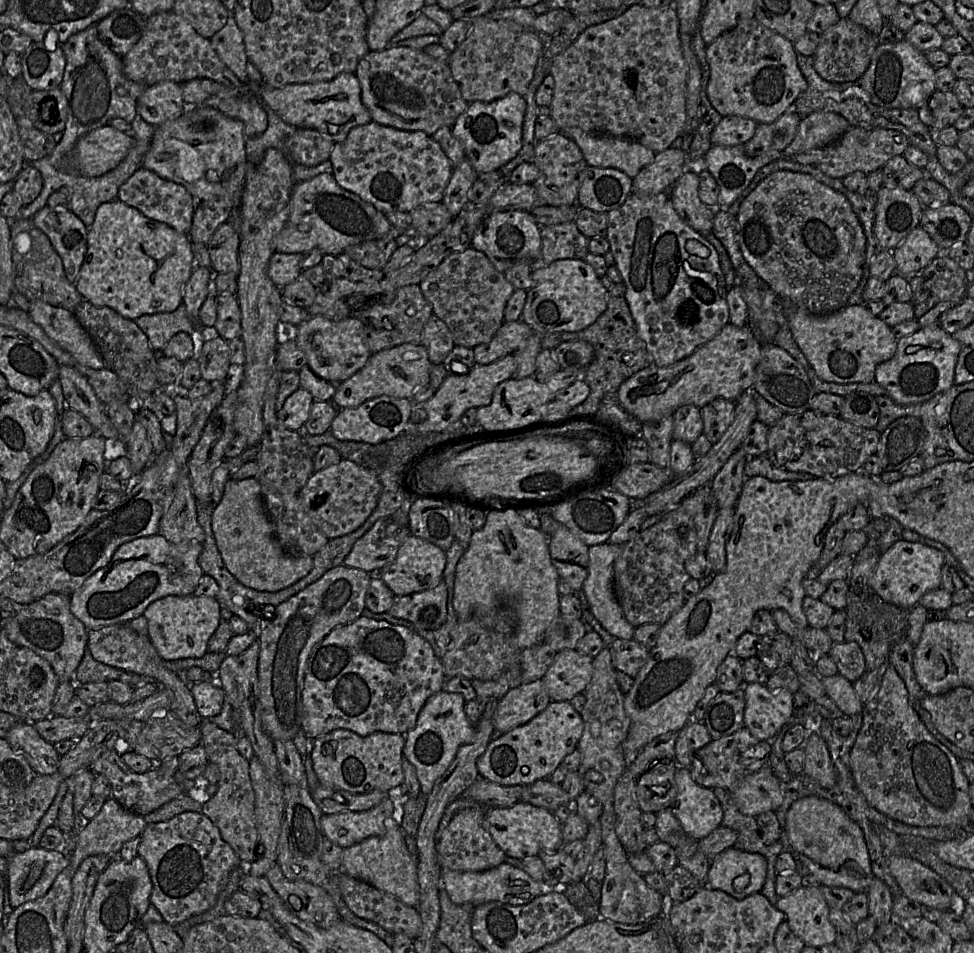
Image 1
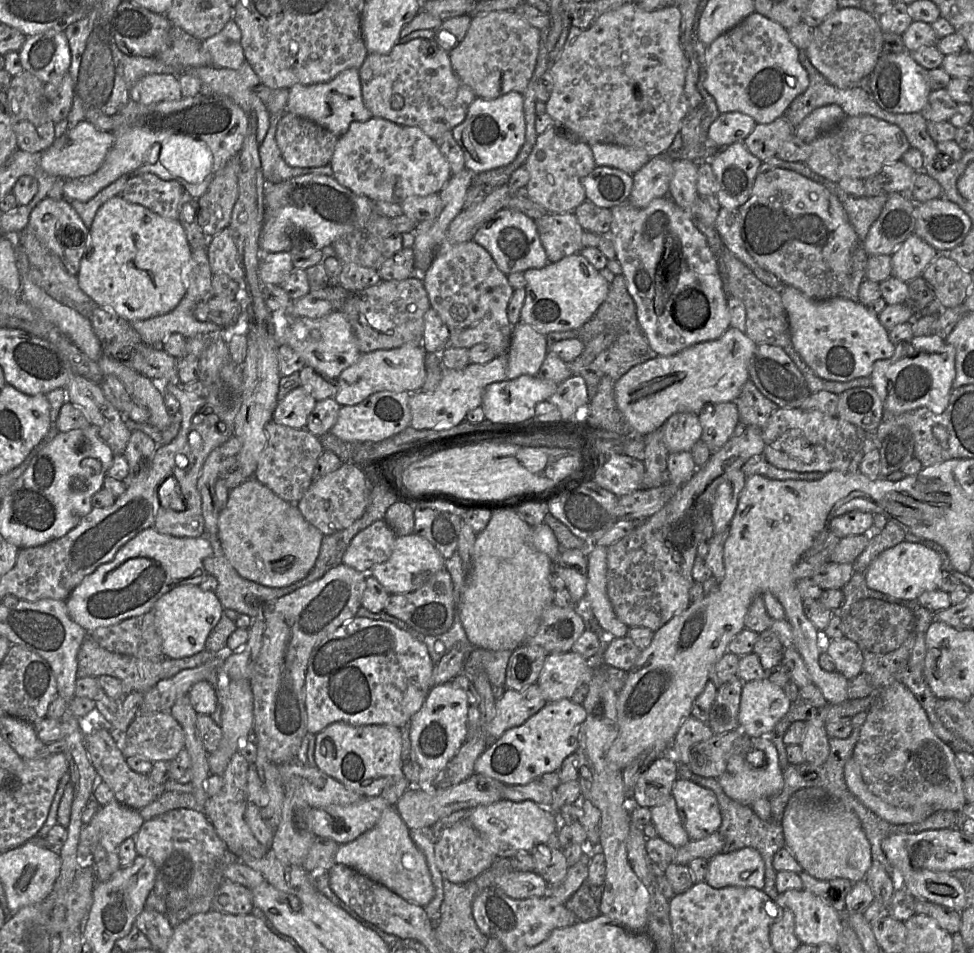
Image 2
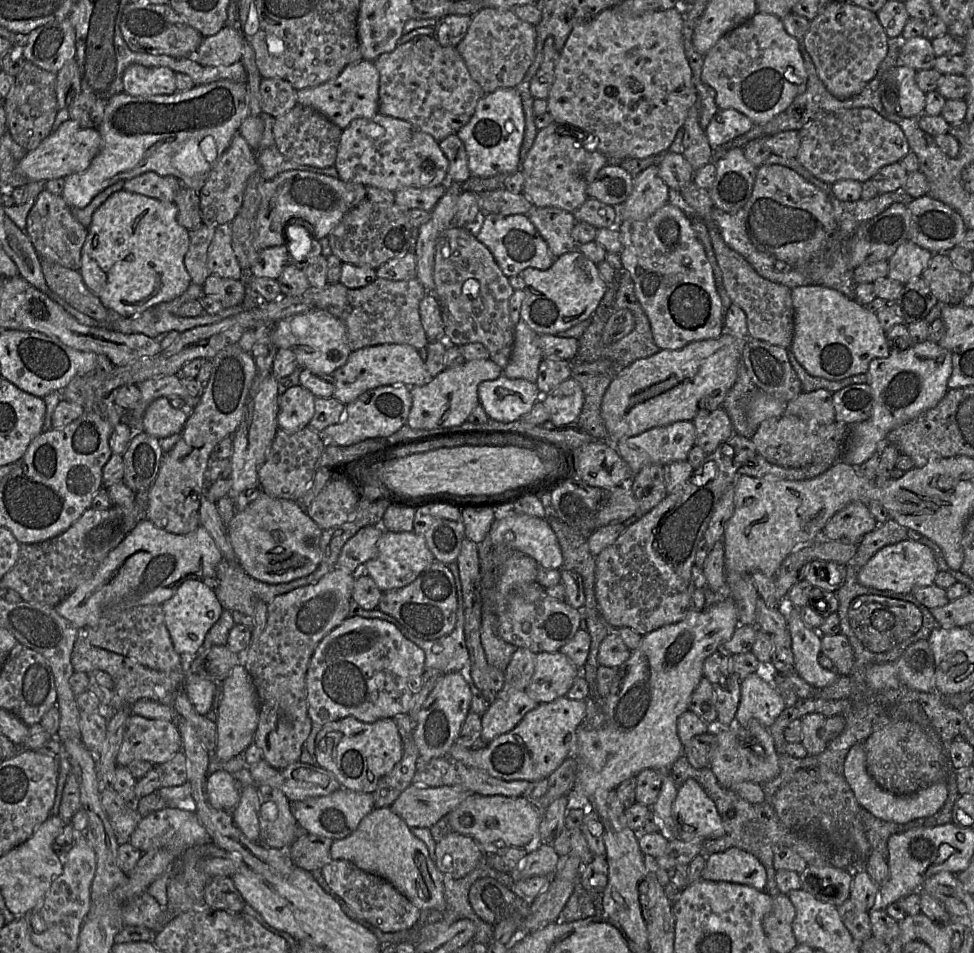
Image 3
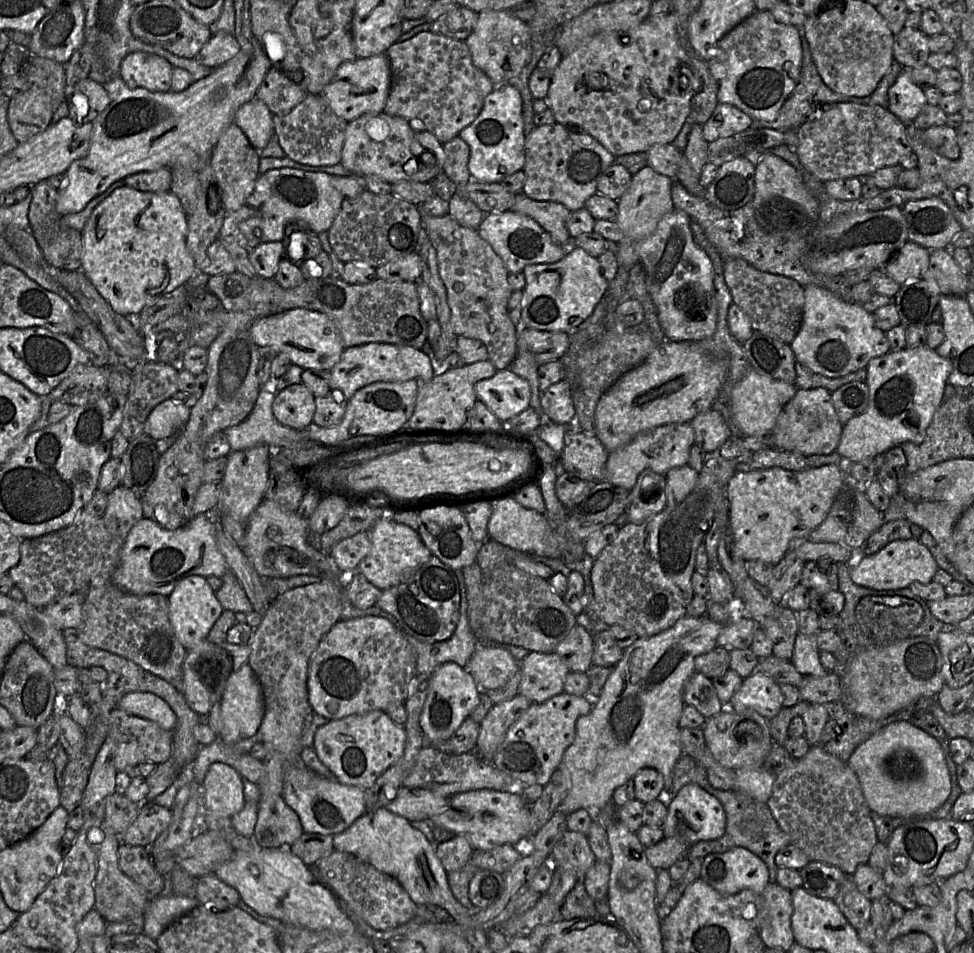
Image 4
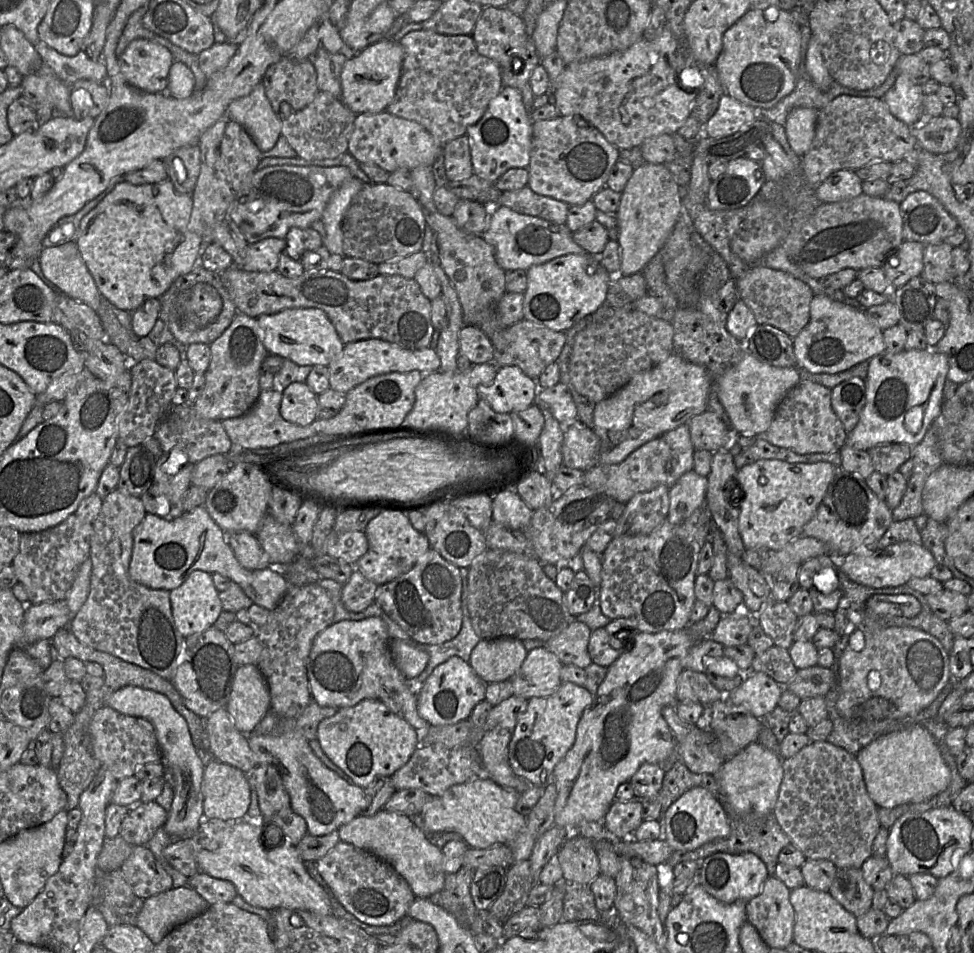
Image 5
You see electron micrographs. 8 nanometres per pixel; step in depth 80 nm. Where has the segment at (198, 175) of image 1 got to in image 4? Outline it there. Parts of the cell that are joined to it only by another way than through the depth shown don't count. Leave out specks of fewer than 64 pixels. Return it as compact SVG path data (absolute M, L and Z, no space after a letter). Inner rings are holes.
M253 36L253 51L246 52L242 49L238 52L236 56L227 61L226 63L213 69L213 72L198 81L194 81L187 89L181 92L150 92L144 88L129 88L123 81L121 76L117 76L104 84L104 87L108 93L109 104L107 107L93 120L92 122L92 132L90 137L90 146L87 155L81 159L77 159L71 163L71 165L66 170L66 182L62 189L58 190L58 199L56 202L56 211L60 216L64 216L71 213L77 213L84 209L87 203L103 193L111 184L124 180L126 177L139 173L139 172L149 172L154 171L163 167L172 169L174 167L183 167L185 169L200 172L202 168L209 163L209 158L212 154L214 147L216 146L220 136L227 126L234 122L234 115L238 108L244 103L257 97L258 89L265 78L265 75L270 68L273 67L273 63L269 59L268 55L263 49L261 43Z

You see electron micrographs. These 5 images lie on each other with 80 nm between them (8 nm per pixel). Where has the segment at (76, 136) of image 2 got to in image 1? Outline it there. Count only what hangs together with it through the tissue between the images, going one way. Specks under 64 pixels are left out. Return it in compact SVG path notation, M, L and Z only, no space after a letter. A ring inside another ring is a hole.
M104 125L83 135L76 143L70 166L85 177L102 176L115 169L134 145L130 133Z

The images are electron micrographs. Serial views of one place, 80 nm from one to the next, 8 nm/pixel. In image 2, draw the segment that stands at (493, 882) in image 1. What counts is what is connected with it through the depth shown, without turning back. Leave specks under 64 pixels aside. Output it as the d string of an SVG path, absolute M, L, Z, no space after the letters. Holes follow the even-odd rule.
M507 871L495 879L493 887L502 890L513 899L543 897L549 892L547 882L534 871Z

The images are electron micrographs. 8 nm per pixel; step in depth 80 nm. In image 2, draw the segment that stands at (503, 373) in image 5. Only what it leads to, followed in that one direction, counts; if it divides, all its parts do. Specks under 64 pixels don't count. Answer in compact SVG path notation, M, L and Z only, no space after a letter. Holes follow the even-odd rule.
M530 375L491 383L485 388L481 404L485 419L508 424L531 421L535 406L548 400L557 387L553 381Z

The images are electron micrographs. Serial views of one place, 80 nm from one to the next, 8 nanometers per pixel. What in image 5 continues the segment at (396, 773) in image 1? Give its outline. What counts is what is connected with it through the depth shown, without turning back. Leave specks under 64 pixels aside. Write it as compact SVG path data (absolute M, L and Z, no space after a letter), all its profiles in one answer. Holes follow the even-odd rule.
M364 699L354 706L340 708L333 716L322 720L317 730L317 739L324 753L354 784L362 788L368 787L377 778L391 777L405 765L421 744L421 737L422 735L401 714L393 713L380 699Z

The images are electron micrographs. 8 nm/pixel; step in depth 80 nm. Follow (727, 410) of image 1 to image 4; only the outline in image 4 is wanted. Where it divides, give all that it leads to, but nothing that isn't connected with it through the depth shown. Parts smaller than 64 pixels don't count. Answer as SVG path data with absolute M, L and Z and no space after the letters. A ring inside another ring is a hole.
M710 409L697 415L691 423L695 444L706 453L717 450L732 436L724 417L716 410Z

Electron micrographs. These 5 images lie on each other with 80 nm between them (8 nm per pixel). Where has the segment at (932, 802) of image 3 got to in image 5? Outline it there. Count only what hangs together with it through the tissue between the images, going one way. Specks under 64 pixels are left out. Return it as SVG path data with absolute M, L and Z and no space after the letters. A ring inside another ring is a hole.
M922 725L890 732L872 741L856 756L867 792L877 807L921 803L944 791L951 773L931 734Z

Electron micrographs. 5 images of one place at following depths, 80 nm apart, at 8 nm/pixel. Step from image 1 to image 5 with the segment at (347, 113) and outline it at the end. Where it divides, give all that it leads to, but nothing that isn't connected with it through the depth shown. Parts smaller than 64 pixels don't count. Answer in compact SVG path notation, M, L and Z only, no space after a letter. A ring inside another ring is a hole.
M393 37L380 39L353 58L348 59L341 72L340 100L355 114L379 113L392 102L400 79L404 50Z

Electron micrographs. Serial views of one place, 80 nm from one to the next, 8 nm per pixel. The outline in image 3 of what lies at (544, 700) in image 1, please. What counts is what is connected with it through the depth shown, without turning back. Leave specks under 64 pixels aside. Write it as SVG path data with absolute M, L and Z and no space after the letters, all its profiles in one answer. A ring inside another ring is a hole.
M525 690L508 693L505 698L496 698L481 716L480 744L488 744L499 735L511 731L537 705Z

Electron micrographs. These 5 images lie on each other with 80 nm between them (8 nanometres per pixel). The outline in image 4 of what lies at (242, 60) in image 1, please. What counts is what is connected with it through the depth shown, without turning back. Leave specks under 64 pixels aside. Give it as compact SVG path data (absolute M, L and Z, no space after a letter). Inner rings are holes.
M219 31L203 45L195 59L204 66L217 68L236 56L240 50L233 33Z

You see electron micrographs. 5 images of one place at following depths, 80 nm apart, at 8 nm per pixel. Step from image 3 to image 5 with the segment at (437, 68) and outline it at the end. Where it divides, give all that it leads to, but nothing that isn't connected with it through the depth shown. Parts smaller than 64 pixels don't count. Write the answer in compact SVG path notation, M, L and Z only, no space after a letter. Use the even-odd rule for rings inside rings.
M421 29L411 31L398 40L404 50L404 59L395 96L386 111L418 122L442 145L466 134L468 126L481 119L490 101L503 87L499 64L478 52L472 35L447 35Z

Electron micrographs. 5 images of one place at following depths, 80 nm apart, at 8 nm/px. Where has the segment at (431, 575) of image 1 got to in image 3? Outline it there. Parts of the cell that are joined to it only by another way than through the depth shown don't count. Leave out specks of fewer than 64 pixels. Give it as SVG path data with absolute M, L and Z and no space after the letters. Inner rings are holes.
M384 530L377 548L377 556L364 564L363 572L374 580L383 593L409 585L435 561L424 538L413 531L394 533Z

